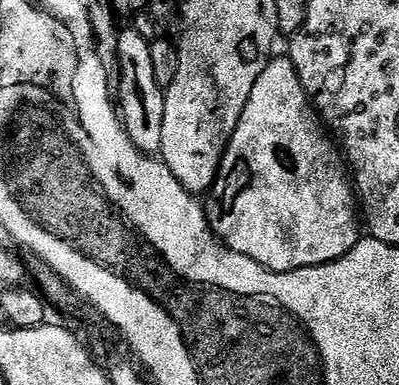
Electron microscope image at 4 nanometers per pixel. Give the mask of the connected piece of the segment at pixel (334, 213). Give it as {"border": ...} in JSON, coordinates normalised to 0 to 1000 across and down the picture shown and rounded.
{"border":[[[719,148],[692,151],[674,151],[669,169],[662,171],[662,184],[637,221],[637,231],[617,262],[617,283],[607,294],[586,345],[571,356],[571,384],[561,390],[561,403],[551,413],[551,444],[544,449],[531,483],[521,488],[516,499],[521,519],[509,519],[506,535],[511,556],[521,561],[521,587],[529,590],[531,608],[564,642],[627,668],[647,688],[664,694],[669,704],[734,704],[737,699],[825,683],[840,673],[852,673],[867,657],[877,657],[877,647],[887,647],[887,636],[900,631],[907,618],[907,590],[897,577],[897,519],[887,504],[885,478],[877,473],[875,447],[867,442],[865,416],[857,410],[845,374],[807,338],[774,252],[757,231],[752,203],[737,179],[732,156]]]}

